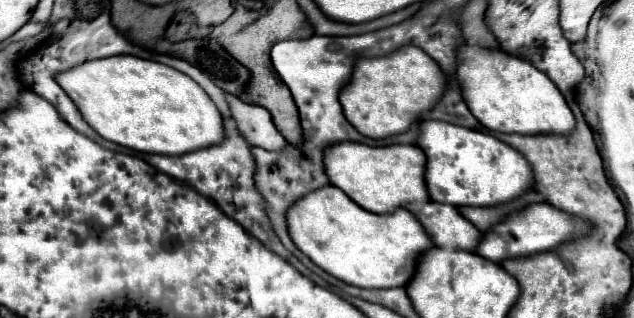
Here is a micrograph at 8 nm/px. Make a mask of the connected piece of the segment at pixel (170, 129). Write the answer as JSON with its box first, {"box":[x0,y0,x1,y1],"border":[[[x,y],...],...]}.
{"box":[56,56,224,154],"border":[[[110,56],[100,60],[90,60],[68,72],[56,76],[56,82],[74,100],[84,120],[106,140],[120,146],[132,148],[146,154],[188,154],[188,150],[198,150],[200,146],[212,146],[224,138],[224,126],[220,126],[220,112],[212,106],[212,100],[200,86],[190,80],[190,76],[152,60],[142,60],[136,56]]]}

